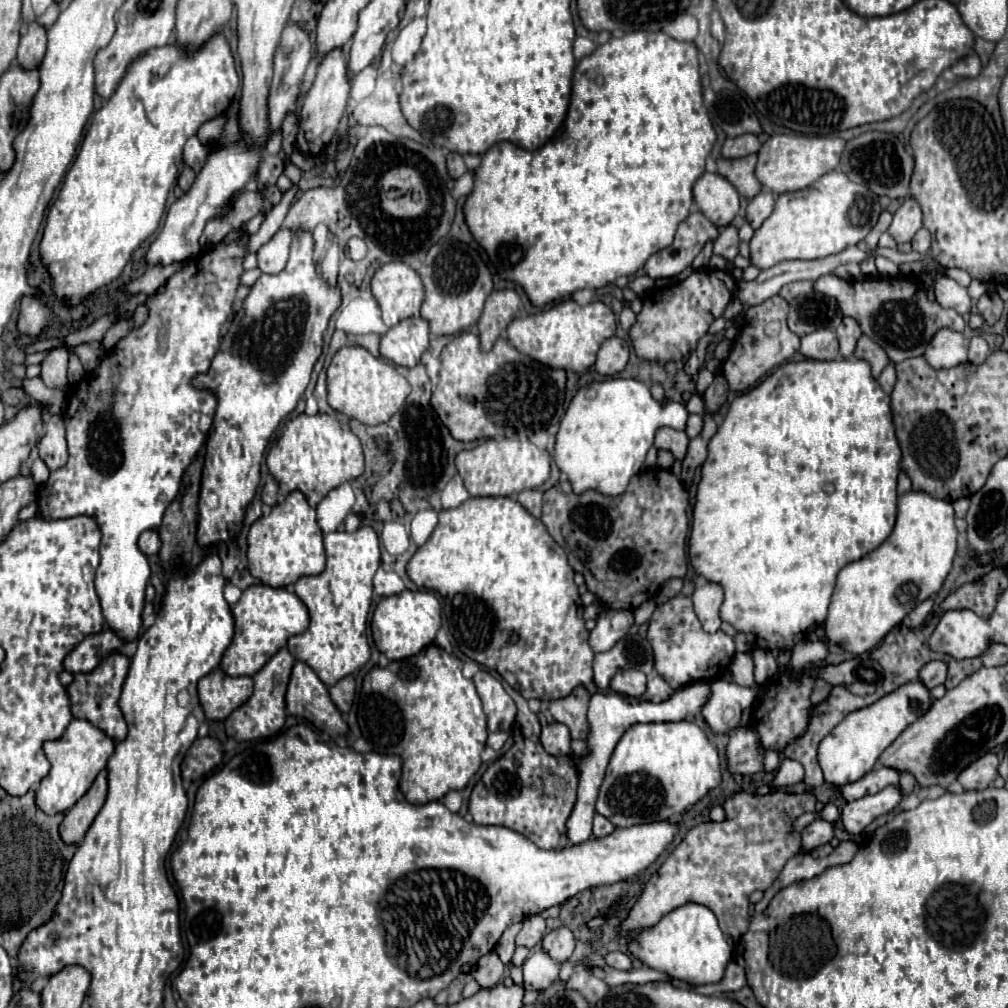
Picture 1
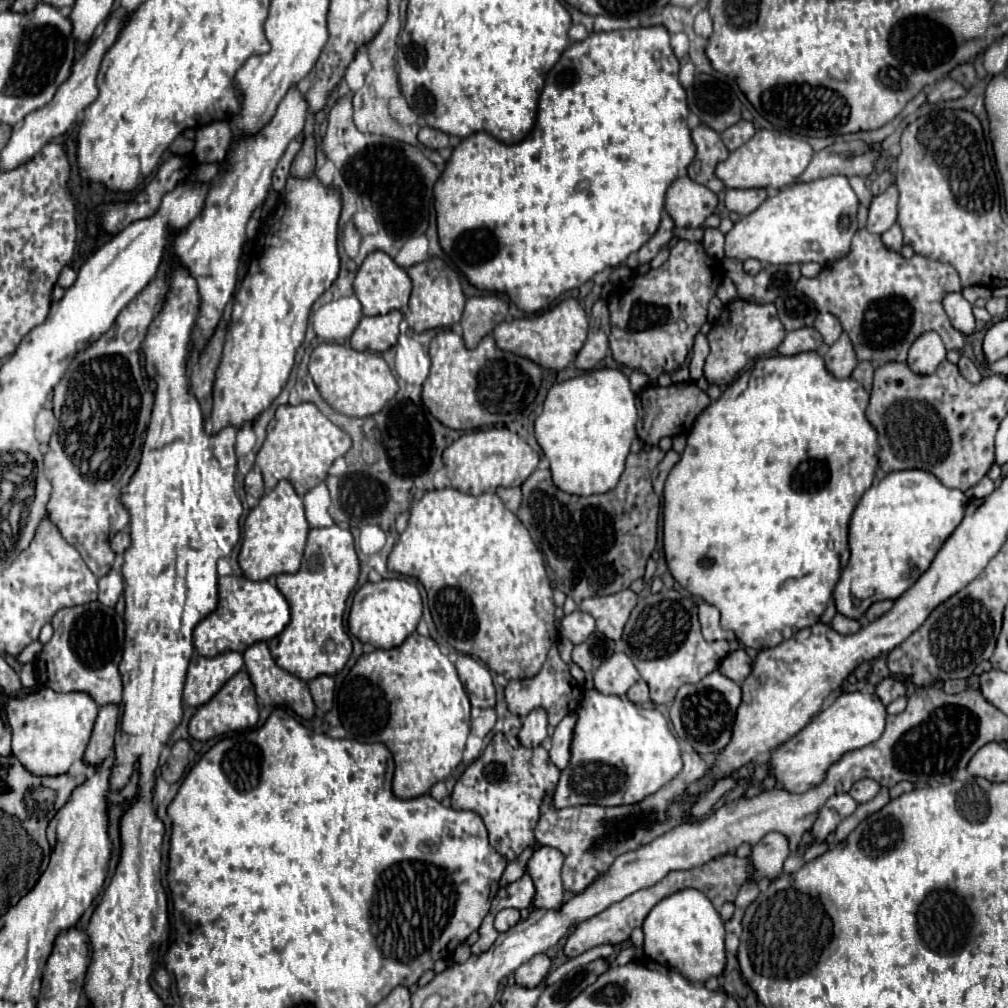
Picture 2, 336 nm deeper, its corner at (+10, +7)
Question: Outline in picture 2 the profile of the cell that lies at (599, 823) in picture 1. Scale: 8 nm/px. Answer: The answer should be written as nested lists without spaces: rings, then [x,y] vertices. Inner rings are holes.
[[[688,750],[682,754],[684,768],[682,772],[662,786],[656,794],[646,796],[638,804],[630,806],[572,806],[564,810],[554,810],[552,798],[546,798],[542,806],[542,820],[536,828],[536,840],[544,846],[552,846],[564,854],[564,868],[562,868],[562,882],[564,888],[572,894],[582,892],[596,876],[606,872],[606,868],[614,862],[616,856],[636,850],[644,844],[650,844],[654,838],[666,834],[668,830],[682,824],[682,814],[692,804],[682,804],[682,792],[686,792],[688,784],[702,778],[708,770],[706,762],[700,758],[698,752]]]

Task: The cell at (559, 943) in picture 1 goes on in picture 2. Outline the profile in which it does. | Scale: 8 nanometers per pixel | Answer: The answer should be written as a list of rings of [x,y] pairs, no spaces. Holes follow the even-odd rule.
[[[538,954],[532,960],[528,960],[524,966],[516,970],[516,984],[522,984],[526,988],[538,986],[550,972],[552,960],[546,954]]]

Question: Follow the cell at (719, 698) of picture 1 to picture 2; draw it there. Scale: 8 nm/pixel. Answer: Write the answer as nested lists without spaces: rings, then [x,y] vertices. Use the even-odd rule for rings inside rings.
[[[718,670],[704,676],[698,684],[684,684],[670,708],[670,720],[674,732],[680,740],[688,742],[698,754],[716,754],[728,742],[732,734],[732,724],[736,708],[740,704],[740,686],[730,678],[722,676]]]

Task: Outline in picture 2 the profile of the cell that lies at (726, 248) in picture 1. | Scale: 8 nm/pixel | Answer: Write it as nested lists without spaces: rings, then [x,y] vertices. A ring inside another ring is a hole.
[[[706,228],[702,244],[712,258],[718,258],[718,260],[724,258],[724,234],[718,228]]]

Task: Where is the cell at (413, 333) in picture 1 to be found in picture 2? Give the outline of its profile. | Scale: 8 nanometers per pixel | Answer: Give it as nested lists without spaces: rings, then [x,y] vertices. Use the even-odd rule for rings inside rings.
[[[394,310],[384,316],[364,316],[350,336],[350,346],[362,352],[386,352],[398,342],[402,312]]]

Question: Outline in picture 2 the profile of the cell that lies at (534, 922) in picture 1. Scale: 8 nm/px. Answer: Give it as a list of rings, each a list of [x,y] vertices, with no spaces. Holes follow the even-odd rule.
[[[506,908],[502,912],[498,912],[496,920],[494,920],[494,928],[498,932],[506,932],[510,930],[512,926],[516,926],[520,922],[520,912],[516,908]]]

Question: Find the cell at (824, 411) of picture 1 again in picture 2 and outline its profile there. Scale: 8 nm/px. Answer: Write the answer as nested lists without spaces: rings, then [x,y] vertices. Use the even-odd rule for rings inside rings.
[[[802,352],[798,356],[770,356],[760,358],[754,370],[742,372],[722,396],[698,416],[692,432],[688,434],[688,444],[680,456],[680,462],[672,468],[664,486],[664,554],[674,580],[686,588],[690,594],[700,596],[708,604],[720,610],[720,624],[732,630],[736,638],[748,648],[772,648],[778,646],[788,636],[802,628],[814,626],[820,614],[826,610],[832,598],[834,584],[840,578],[842,568],[848,564],[848,528],[852,512],[862,498],[862,494],[872,486],[874,472],[878,466],[878,432],[866,418],[870,394],[854,378],[834,378],[824,358],[818,352]]]

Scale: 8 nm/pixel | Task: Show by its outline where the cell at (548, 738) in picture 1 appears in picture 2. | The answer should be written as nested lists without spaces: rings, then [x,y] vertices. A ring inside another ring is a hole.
[[[536,708],[524,718],[518,738],[526,748],[532,748],[538,746],[546,736],[548,736],[548,716],[546,712],[542,712],[542,708]]]

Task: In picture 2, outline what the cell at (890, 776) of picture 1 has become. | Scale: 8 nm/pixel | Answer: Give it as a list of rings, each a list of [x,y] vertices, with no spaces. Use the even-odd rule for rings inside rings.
[[[864,778],[864,780],[858,780],[852,790],[850,790],[850,796],[856,800],[856,802],[868,802],[872,800],[878,792],[880,792],[880,784],[876,780],[870,780],[870,778]]]

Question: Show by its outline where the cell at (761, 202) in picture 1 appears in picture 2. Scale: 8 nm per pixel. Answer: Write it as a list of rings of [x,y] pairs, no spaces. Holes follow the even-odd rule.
[[[730,188],[730,190],[726,190],[726,208],[732,212],[738,212],[740,216],[746,216],[746,214],[754,212],[766,200],[766,196],[768,196],[768,192],[764,188],[760,188],[760,190]]]

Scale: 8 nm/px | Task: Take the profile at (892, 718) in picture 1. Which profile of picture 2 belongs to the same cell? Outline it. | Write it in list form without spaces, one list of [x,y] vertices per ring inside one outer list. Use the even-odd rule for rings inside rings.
[[[850,692],[836,698],[832,706],[828,706],[816,720],[812,720],[804,730],[800,730],[794,738],[784,742],[772,756],[772,774],[778,776],[778,782],[784,788],[790,788],[794,794],[802,794],[812,786],[818,786],[828,768],[838,762],[846,752],[864,748],[876,742],[886,726],[886,706],[876,694],[866,692]]]

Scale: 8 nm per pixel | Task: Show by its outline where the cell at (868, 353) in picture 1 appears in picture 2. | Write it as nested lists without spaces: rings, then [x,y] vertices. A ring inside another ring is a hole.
[[[842,332],[842,336],[830,346],[824,360],[826,360],[826,368],[836,378],[848,378],[854,372],[854,368],[858,364],[858,358],[856,358],[856,352],[854,352],[846,332]]]

